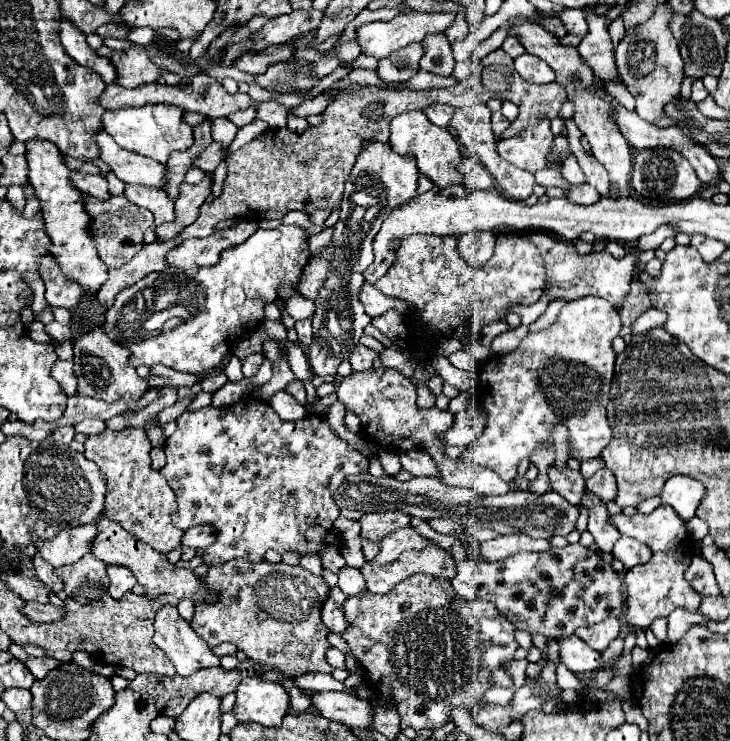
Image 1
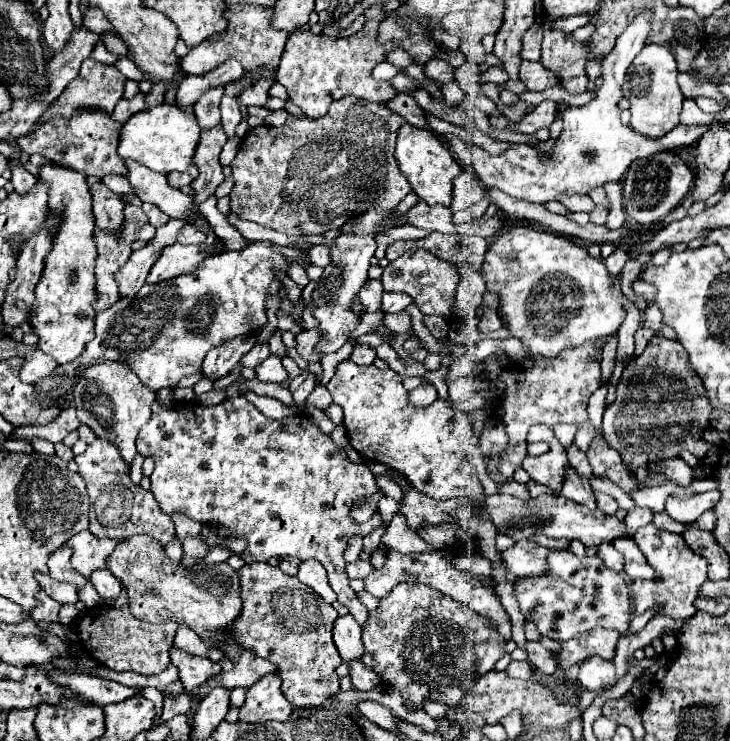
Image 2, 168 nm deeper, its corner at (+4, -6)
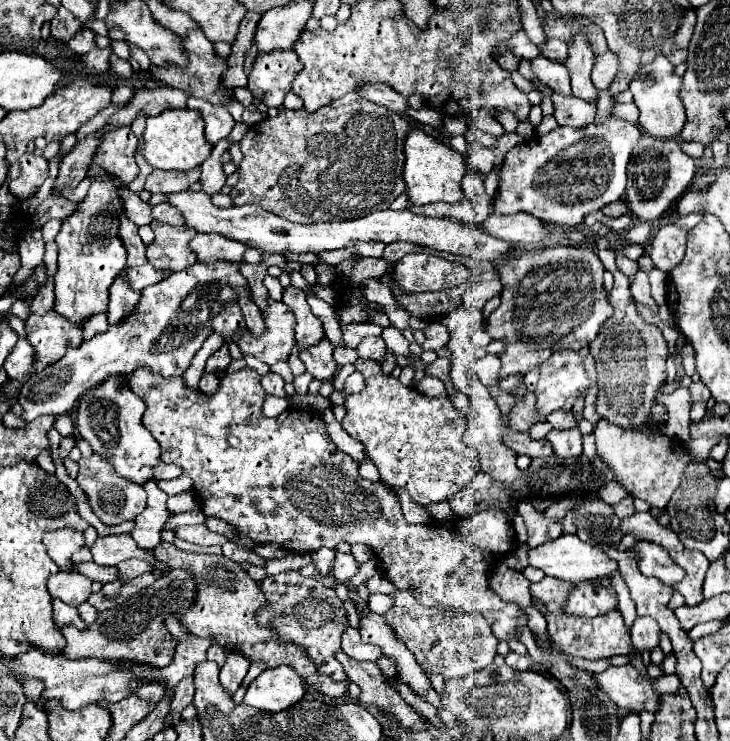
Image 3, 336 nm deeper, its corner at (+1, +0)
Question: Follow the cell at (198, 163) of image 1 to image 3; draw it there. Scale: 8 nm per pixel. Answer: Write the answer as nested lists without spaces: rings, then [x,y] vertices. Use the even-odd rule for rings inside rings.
[[[193,168],[189,172],[163,172],[163,170],[153,170],[147,180],[145,180],[145,190],[155,194],[155,192],[163,192],[163,194],[173,194],[173,192],[183,192],[187,190],[191,184],[199,182],[201,176],[201,168]]]

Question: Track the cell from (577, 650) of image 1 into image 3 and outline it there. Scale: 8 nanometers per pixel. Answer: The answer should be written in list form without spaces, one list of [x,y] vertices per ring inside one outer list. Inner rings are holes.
[[[611,666],[605,672],[595,674],[595,680],[619,708],[637,714],[643,710],[655,714],[659,710],[661,694],[653,690],[653,680],[641,676],[633,666]]]

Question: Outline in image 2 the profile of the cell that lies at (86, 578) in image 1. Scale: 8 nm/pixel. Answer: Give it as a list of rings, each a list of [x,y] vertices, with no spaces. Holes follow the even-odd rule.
[[[66,546],[58,548],[58,550],[50,556],[50,560],[48,560],[50,576],[52,576],[54,580],[70,582],[70,584],[74,584],[76,588],[82,588],[88,580],[86,580],[78,570],[74,570],[74,568],[70,566],[70,556],[72,556],[72,550],[70,550],[70,548],[66,548]]]

